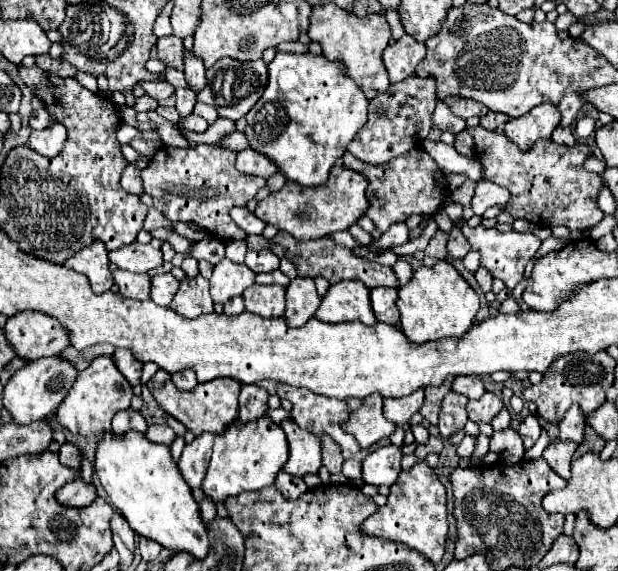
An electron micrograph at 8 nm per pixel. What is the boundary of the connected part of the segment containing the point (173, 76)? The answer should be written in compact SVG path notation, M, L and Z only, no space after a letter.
M170 67L164 71L164 79L166 79L170 85L174 85L174 87L190 87L190 85L186 85L184 73L182 73L182 71L176 71L176 69L170 69Z

